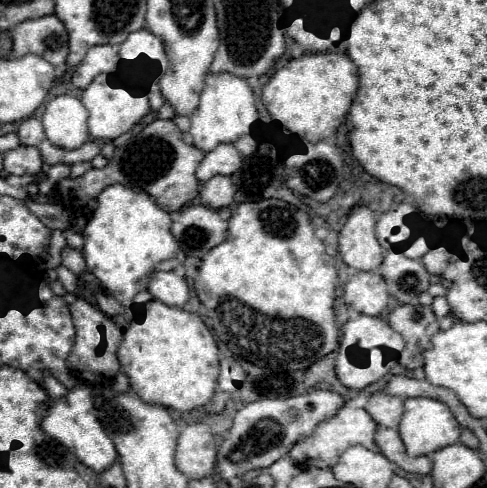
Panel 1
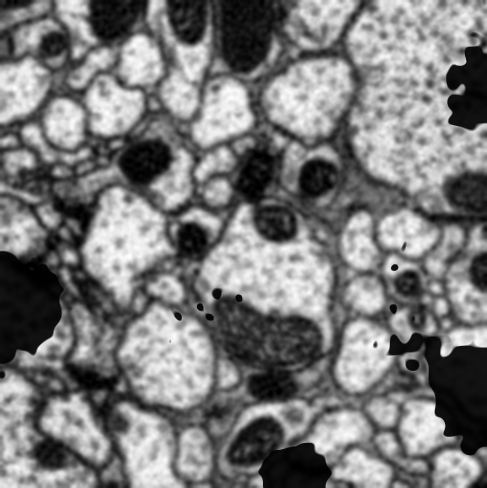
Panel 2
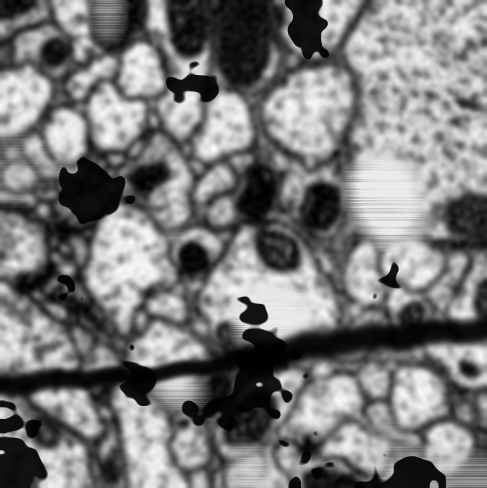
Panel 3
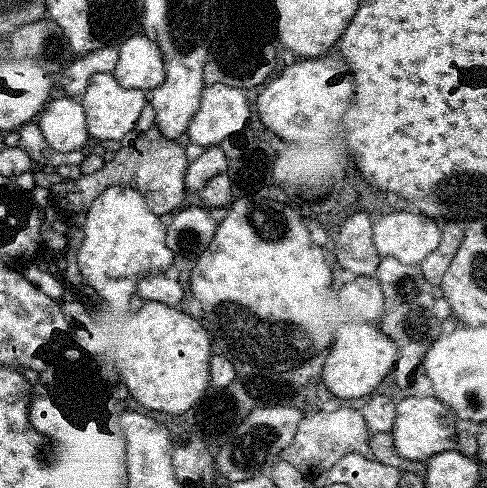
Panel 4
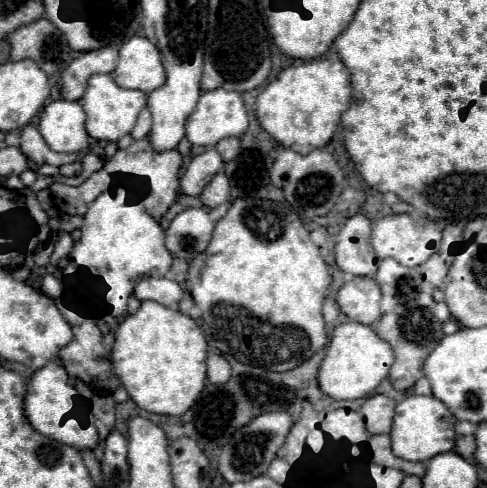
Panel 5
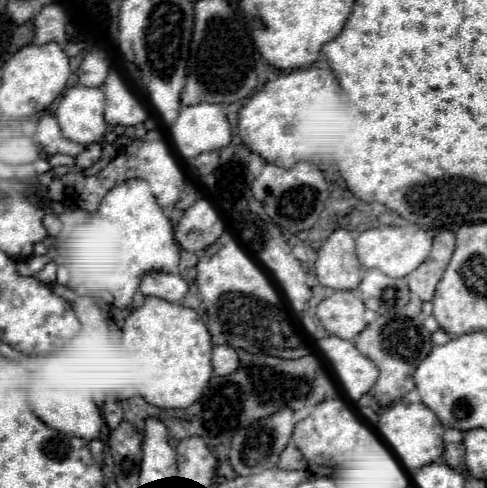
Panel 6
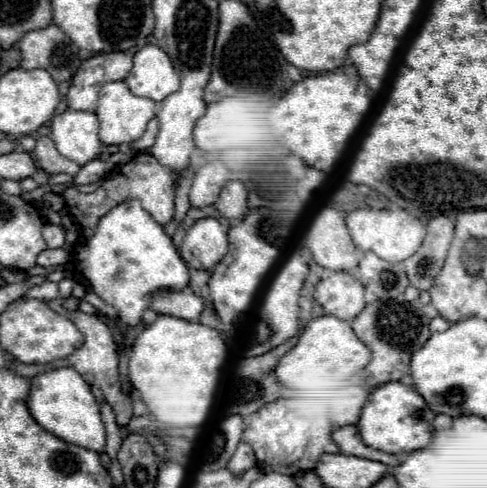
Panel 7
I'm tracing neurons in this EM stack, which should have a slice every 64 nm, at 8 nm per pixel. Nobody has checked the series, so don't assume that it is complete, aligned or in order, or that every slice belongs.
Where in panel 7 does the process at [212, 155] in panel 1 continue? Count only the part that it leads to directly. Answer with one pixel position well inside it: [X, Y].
[209, 181]

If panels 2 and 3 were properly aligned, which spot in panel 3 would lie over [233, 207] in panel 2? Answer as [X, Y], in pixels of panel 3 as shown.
[237, 229]

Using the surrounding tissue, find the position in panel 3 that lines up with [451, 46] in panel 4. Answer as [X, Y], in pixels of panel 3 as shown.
[453, 55]

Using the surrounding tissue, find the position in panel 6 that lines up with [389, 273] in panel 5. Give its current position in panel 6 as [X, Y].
[374, 284]

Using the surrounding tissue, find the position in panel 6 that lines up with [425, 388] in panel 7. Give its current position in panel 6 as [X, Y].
[432, 404]

